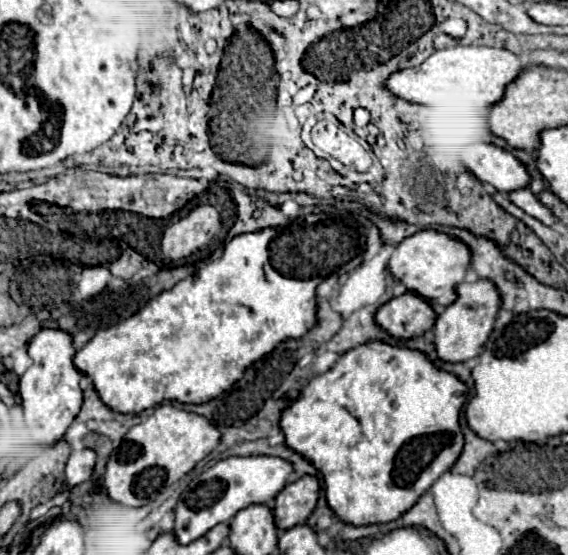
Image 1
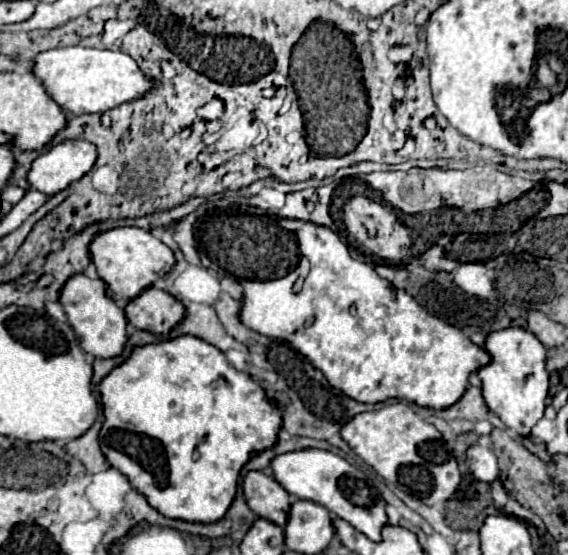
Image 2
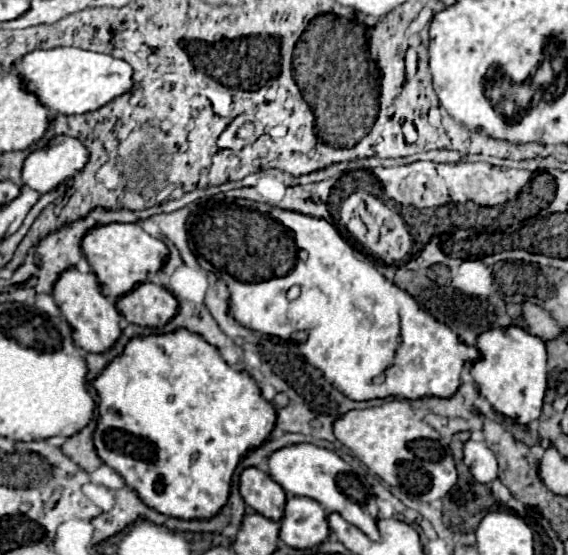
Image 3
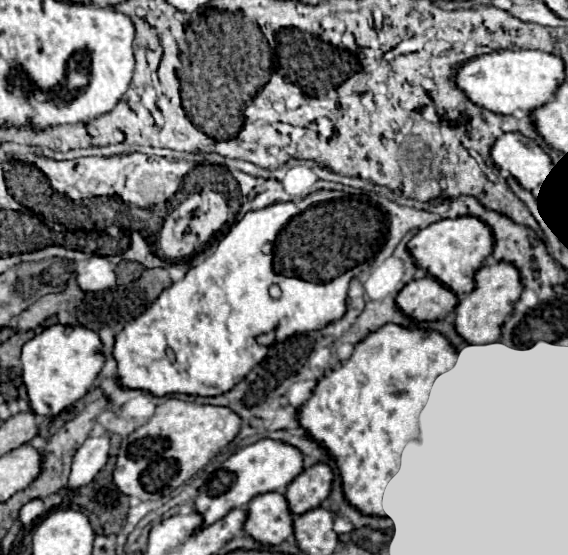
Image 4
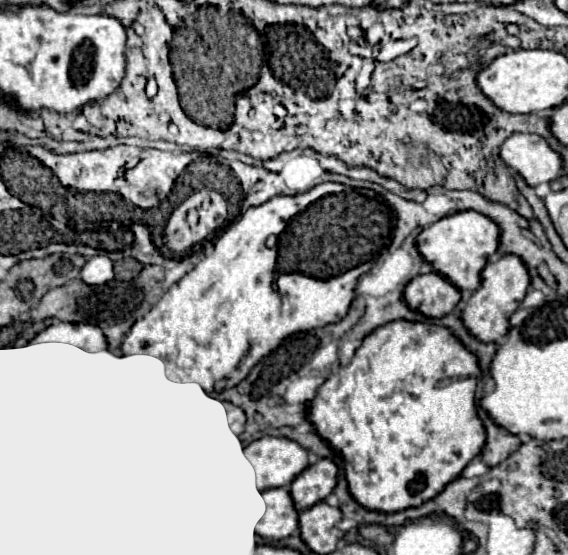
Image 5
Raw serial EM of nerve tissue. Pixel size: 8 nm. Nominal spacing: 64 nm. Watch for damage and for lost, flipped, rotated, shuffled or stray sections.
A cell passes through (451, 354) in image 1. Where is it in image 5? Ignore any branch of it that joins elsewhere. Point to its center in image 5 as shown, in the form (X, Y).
(505, 284)

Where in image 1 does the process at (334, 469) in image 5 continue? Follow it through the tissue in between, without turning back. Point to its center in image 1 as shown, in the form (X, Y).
(296, 503)

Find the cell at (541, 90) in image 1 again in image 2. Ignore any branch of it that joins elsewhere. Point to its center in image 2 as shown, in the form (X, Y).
(13, 103)

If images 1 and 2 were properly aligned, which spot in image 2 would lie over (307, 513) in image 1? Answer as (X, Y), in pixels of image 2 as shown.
(260, 513)

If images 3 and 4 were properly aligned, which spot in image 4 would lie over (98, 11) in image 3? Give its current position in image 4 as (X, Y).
(469, 11)

